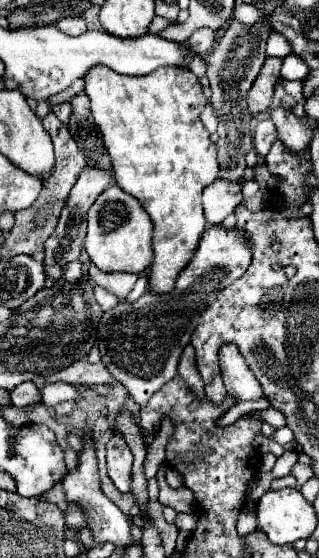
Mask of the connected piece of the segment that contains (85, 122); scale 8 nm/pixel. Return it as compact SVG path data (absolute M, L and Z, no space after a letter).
M78 93L72 99L72 117L68 121L68 129L80 149L84 151L84 157L90 167L100 167L100 169L110 169L110 157L106 153L106 147L102 143L102 135L96 133L96 125L90 115L90 101L84 93Z

